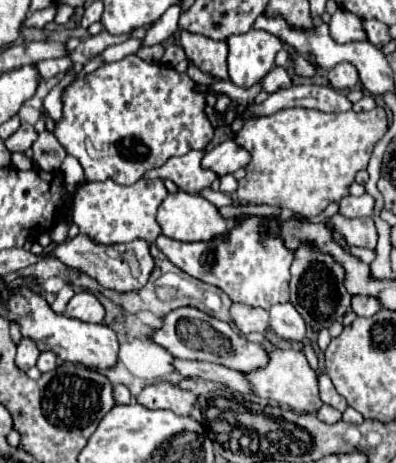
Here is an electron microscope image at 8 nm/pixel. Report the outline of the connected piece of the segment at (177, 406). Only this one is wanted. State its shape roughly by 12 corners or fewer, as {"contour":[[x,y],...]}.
{"contour":[[170,382],[146,386],[136,402],[188,416],[196,396]]}

